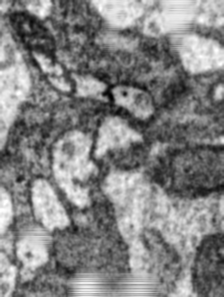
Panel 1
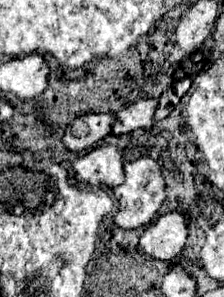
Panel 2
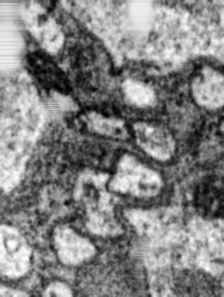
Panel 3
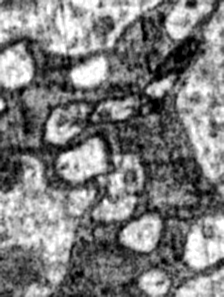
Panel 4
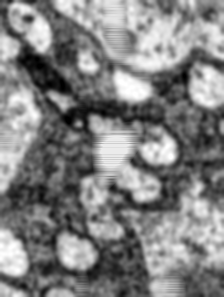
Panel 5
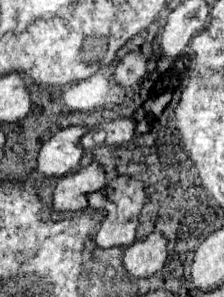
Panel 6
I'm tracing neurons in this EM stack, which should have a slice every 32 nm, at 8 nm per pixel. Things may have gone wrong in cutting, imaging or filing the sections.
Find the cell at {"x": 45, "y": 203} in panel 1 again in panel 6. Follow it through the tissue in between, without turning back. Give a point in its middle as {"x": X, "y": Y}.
{"x": 146, "y": 258}

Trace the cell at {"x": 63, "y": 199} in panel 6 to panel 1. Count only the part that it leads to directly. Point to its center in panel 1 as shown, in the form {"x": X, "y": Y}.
{"x": 113, "y": 134}

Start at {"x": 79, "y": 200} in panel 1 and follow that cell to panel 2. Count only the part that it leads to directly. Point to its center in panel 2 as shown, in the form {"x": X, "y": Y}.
{"x": 139, "y": 198}

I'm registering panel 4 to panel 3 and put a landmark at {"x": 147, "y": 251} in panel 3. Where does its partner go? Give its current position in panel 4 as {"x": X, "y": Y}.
{"x": 71, "y": 231}

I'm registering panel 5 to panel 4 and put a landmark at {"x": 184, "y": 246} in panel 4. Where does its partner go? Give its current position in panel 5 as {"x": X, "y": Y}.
{"x": 26, "y": 254}

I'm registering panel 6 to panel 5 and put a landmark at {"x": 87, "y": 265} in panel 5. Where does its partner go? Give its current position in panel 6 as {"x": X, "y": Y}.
{"x": 138, "y": 265}

